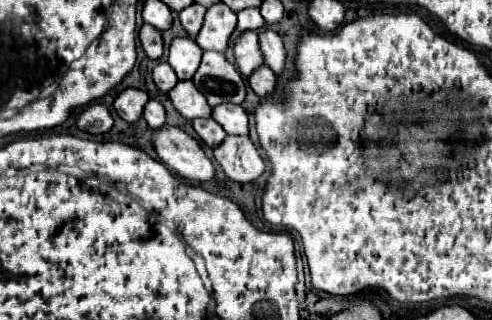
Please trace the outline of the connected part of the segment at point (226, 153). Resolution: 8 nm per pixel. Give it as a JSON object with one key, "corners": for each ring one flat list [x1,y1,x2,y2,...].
{"corners":[[225,136,225,140,213,148,213,156,225,176,235,182,251,182,265,170,265,164,249,136]]}

